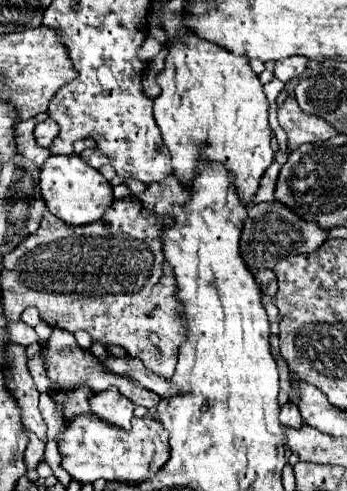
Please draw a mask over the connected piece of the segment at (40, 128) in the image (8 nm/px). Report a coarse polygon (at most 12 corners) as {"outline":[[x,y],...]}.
{"outline":[[52,119],[34,129],[36,143],[50,147],[58,125]]}

